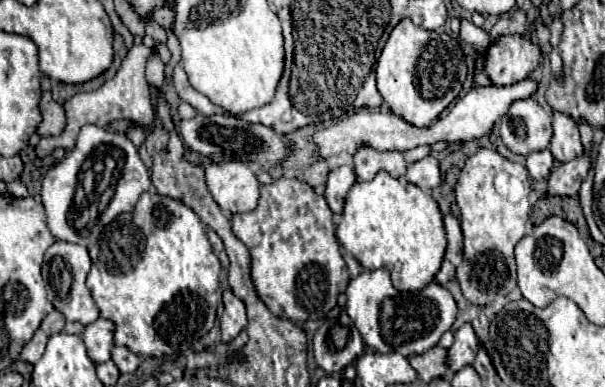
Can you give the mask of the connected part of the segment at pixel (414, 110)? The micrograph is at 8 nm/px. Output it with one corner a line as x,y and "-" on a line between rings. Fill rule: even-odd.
409,18
399,22
391,32
379,60
377,60
377,88
383,100
389,104
393,114
399,114
413,126
429,126
461,92
463,82
467,78
465,56
455,38
445,32
431,32
415,26

